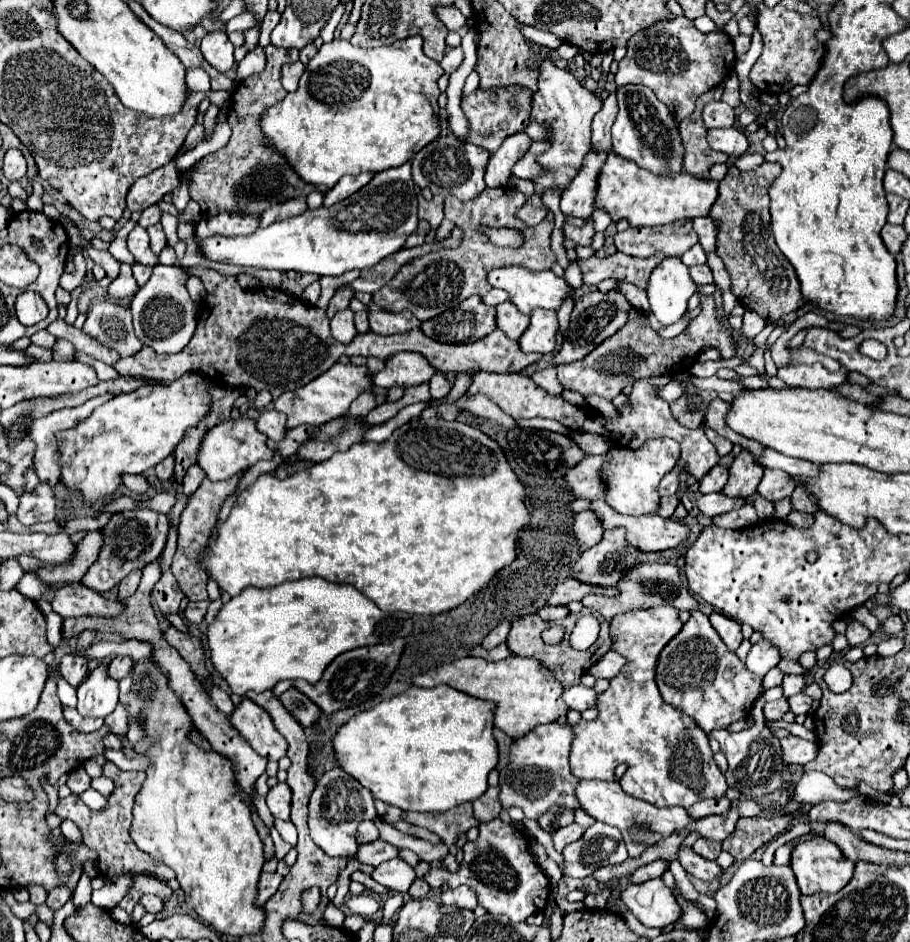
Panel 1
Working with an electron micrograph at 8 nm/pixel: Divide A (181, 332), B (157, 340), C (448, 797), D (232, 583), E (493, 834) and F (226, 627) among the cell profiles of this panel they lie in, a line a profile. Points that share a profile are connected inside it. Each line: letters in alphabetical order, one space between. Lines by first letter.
A B
C
D
E
F

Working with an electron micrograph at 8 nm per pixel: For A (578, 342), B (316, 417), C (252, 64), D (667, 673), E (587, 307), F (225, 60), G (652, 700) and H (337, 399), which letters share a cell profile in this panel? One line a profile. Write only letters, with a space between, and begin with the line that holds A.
A E
B H
C
D
F
G

